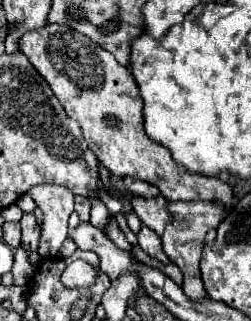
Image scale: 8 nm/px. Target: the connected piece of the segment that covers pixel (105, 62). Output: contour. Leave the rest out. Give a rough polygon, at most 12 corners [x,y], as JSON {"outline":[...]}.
{"outline":[[69,25],[19,49],[111,175],[167,201],[233,191],[147,137],[135,79]]}

